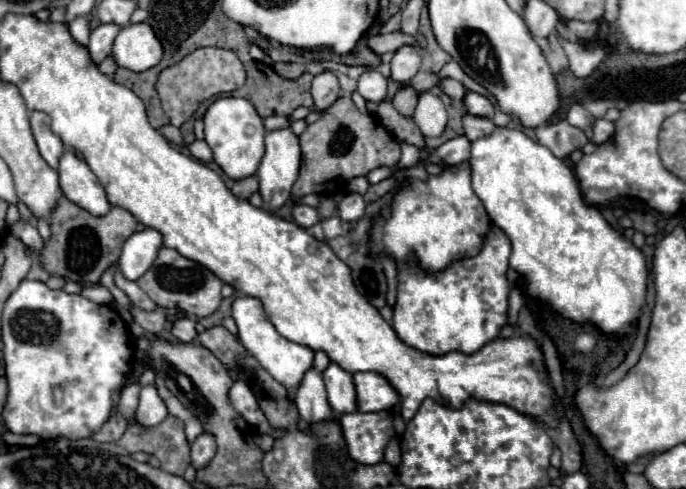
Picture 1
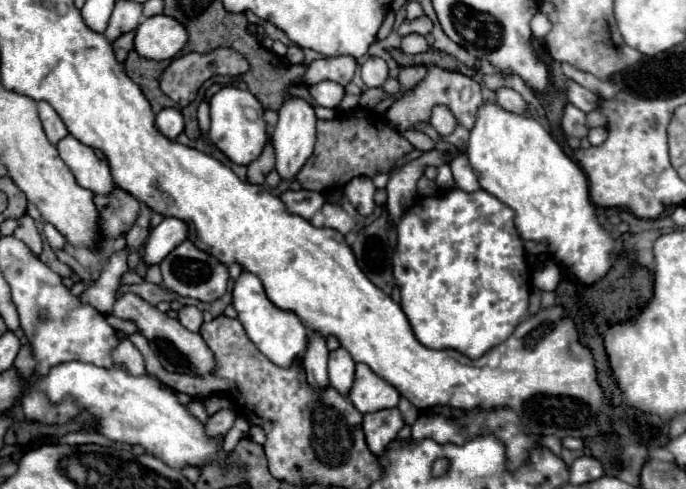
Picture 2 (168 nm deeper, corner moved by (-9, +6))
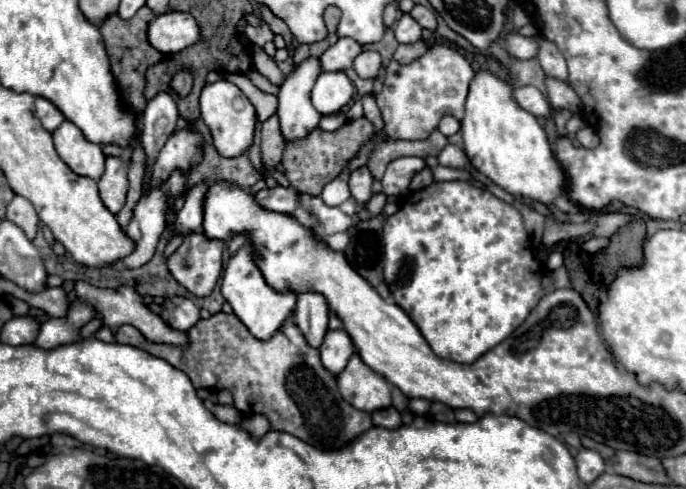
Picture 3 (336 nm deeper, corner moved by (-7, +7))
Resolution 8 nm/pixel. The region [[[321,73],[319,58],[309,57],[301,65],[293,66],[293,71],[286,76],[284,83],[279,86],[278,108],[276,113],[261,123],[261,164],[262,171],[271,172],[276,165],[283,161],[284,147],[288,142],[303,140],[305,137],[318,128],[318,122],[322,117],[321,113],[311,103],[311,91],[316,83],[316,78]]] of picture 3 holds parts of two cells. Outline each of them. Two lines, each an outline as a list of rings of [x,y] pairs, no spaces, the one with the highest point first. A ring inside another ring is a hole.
[[[309,57],[301,65],[294,65],[293,71],[286,76],[284,83],[279,86],[278,108],[275,114],[278,116],[280,132],[285,144],[303,140],[308,137],[311,131],[318,128],[318,122],[321,120],[322,114],[318,113],[311,103],[311,91],[320,73],[319,58]]]
[[[276,114],[261,123],[261,164],[262,171],[271,172],[283,161],[286,144],[281,136],[279,119]]]

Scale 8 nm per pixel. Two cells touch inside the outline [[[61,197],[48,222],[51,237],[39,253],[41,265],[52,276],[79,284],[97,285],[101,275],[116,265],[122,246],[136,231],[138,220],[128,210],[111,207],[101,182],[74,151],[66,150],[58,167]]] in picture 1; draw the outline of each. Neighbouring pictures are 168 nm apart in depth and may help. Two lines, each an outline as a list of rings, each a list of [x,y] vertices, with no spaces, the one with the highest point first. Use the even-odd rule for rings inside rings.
[[[66,150],[56,169],[62,195],[92,216],[109,213],[112,207],[107,201],[105,190],[82,157]]]
[[[64,195],[57,199],[48,222],[51,237],[44,241],[39,253],[41,265],[50,275],[78,285],[97,285],[101,281],[101,275],[116,265],[124,242],[136,231],[138,224],[133,214],[123,208],[112,207],[105,216],[92,216]]]

